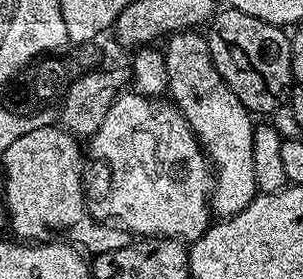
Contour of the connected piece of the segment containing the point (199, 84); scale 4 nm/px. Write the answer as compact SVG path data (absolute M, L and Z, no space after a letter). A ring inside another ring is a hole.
M194 29L181 30L165 40L168 69L168 95L198 138L202 152L210 160L212 186L210 210L219 220L240 213L259 194L256 169L252 169L252 137L256 126L251 111L228 89L224 77L212 65L205 34Z

